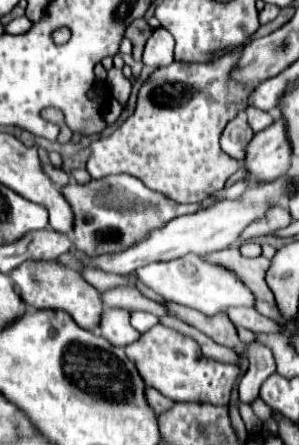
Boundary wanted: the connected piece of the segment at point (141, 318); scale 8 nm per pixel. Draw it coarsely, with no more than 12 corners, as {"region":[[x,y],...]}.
{"region":[[131,312],[131,326],[143,334],[157,324],[151,312]]}

